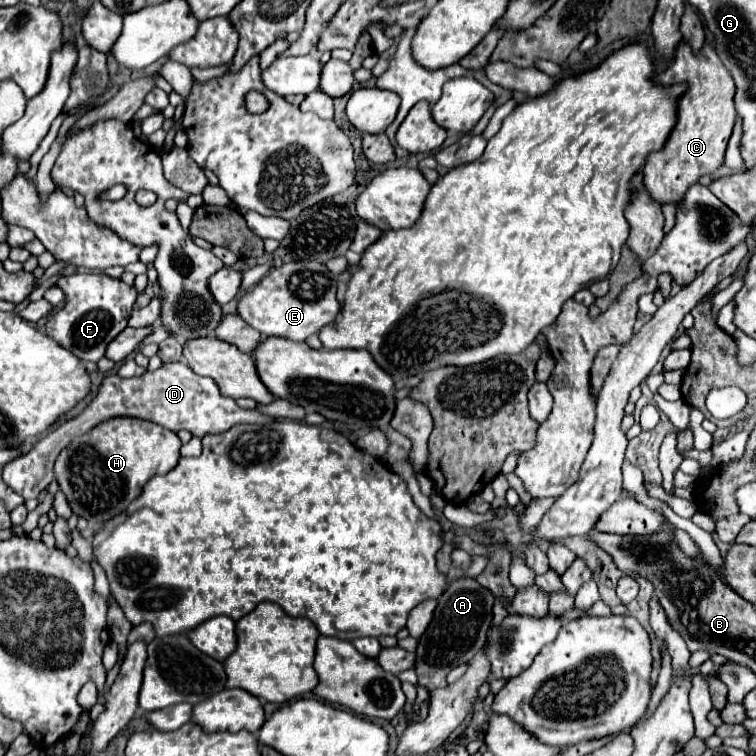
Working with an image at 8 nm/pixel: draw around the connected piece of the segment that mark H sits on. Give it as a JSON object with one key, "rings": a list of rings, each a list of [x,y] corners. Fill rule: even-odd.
{"rings":[[[119,416],[119,418],[109,418],[101,424],[97,424],[93,430],[89,430],[83,436],[77,436],[67,444],[61,454],[55,460],[55,478],[59,482],[61,492],[67,496],[67,502],[71,510],[85,518],[87,522],[107,522],[113,516],[121,514],[141,492],[143,484],[159,472],[169,472],[175,468],[179,462],[179,448],[181,440],[175,432],[157,426],[155,422],[149,420],[139,420],[139,418],[129,418],[129,416]]]}

